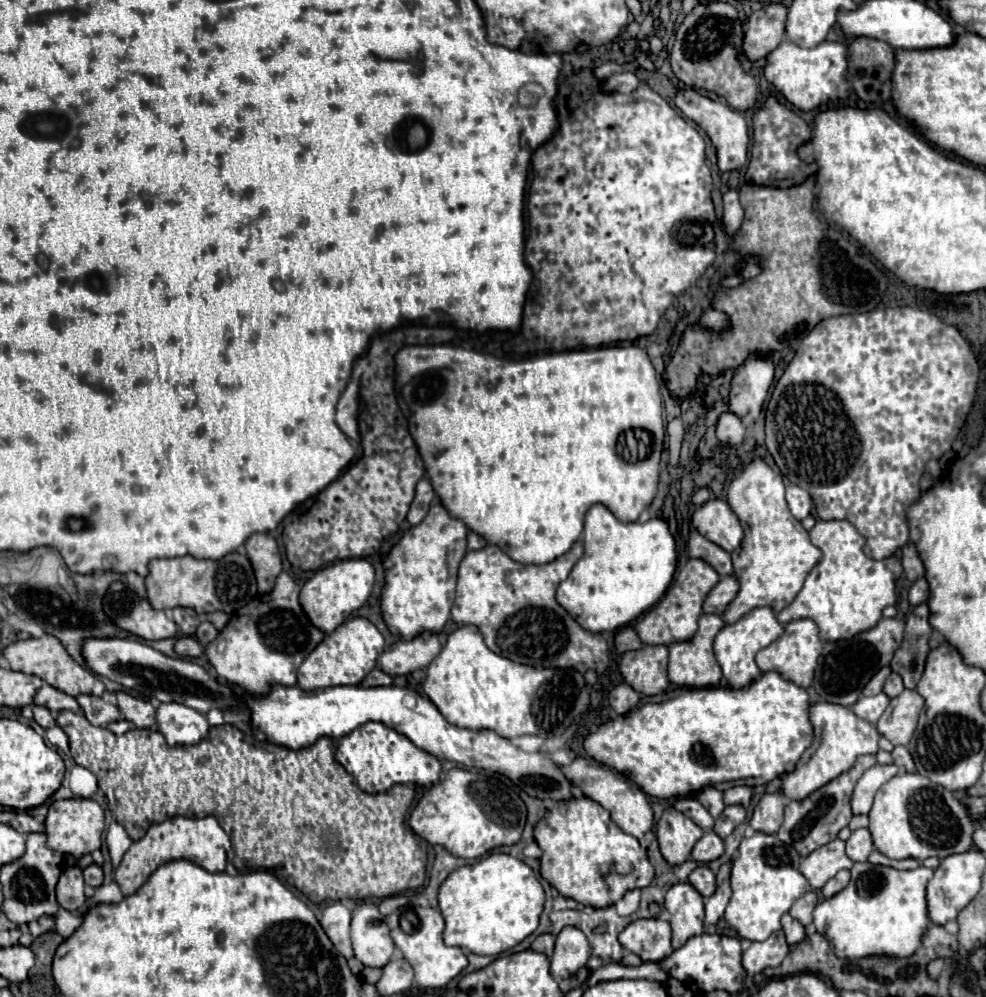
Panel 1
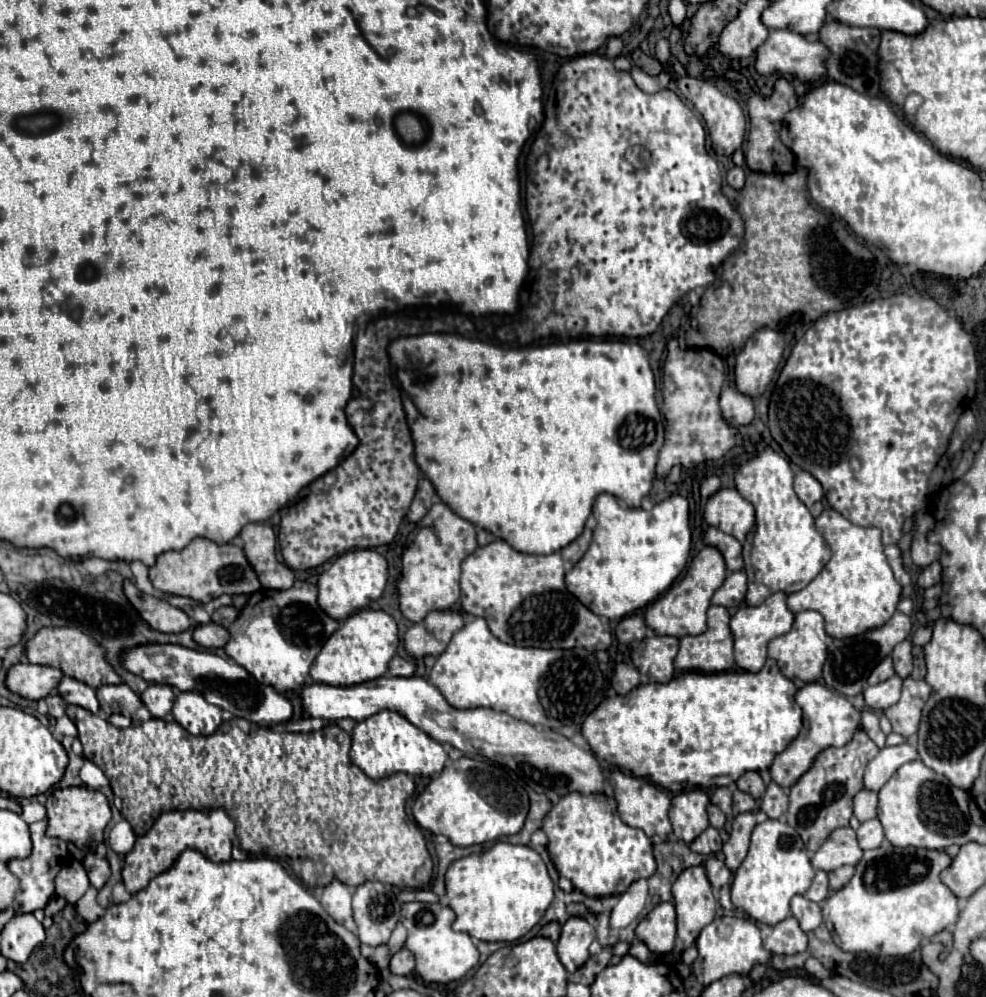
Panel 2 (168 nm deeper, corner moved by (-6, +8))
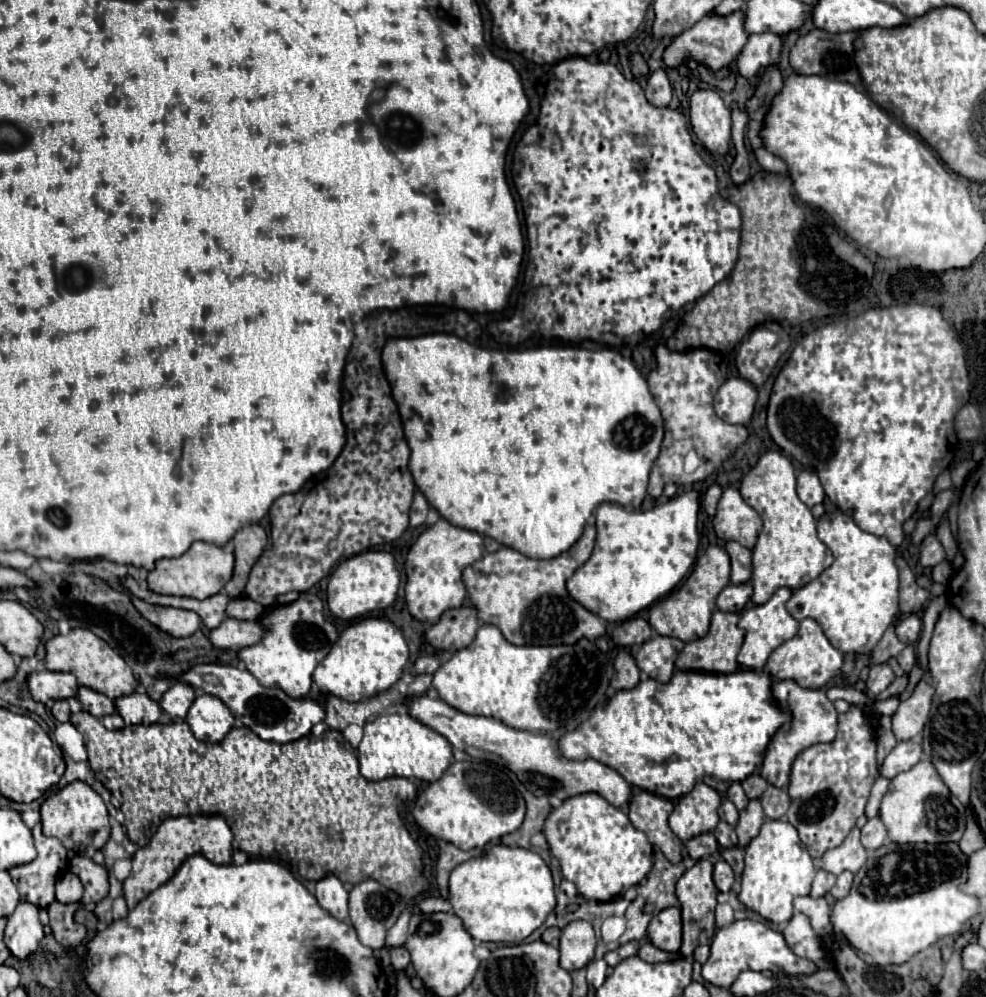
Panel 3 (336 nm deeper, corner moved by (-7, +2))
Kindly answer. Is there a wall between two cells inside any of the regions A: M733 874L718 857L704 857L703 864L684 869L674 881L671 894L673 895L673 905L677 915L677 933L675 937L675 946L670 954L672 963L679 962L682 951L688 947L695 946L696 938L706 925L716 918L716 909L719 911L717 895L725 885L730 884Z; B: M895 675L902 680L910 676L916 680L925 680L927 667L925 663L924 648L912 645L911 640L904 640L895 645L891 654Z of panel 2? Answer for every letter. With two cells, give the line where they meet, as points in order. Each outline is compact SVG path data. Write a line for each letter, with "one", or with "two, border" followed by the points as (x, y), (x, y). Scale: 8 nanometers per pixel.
A: two, border (703, 864), (707, 881), (716, 895)
B: two, border (913, 645), (910, 649), (912, 655), (910, 675)

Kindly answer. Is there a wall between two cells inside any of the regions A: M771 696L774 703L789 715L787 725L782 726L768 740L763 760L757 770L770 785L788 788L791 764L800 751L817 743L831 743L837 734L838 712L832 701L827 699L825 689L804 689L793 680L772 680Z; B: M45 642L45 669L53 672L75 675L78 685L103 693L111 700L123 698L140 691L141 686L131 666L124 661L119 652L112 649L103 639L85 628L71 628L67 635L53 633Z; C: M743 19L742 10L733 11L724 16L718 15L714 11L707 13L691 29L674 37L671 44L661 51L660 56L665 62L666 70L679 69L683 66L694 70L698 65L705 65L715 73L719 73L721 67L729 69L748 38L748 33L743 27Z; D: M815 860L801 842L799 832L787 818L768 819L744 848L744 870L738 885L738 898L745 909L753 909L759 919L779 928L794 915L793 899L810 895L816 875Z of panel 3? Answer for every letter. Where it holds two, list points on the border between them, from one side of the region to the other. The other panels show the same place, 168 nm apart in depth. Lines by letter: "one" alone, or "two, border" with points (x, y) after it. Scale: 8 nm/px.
A: one
B: one
C: one
D: one

